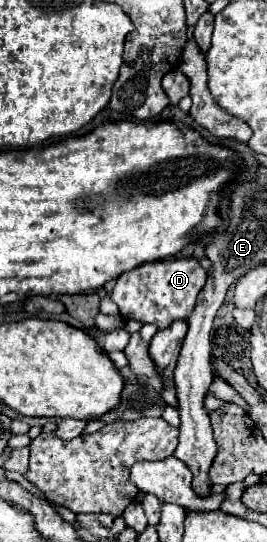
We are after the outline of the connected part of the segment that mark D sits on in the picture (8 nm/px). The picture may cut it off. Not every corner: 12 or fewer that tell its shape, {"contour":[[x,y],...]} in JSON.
{"contour":[[195,258],[147,262],[117,278],[121,318],[187,320],[207,272]]}

